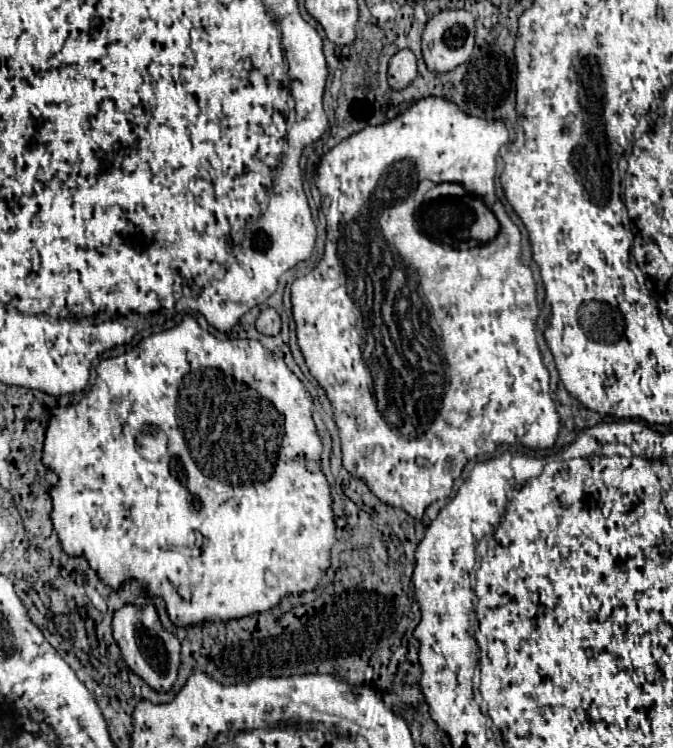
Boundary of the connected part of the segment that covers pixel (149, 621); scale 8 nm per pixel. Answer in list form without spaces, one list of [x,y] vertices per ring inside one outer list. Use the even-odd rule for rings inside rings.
[[[124,605],[122,609],[118,609],[114,613],[112,629],[114,629],[114,639],[122,651],[126,665],[142,681],[146,681],[154,691],[158,691],[158,693],[170,691],[176,681],[178,667],[180,667],[180,641],[160,625],[154,605],[148,605],[144,609]]]

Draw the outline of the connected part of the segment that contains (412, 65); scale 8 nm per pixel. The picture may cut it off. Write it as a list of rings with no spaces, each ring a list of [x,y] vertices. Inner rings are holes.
[[[404,49],[398,51],[392,59],[390,59],[390,67],[388,67],[388,85],[396,91],[408,87],[412,81],[416,79],[416,57],[412,51]]]

